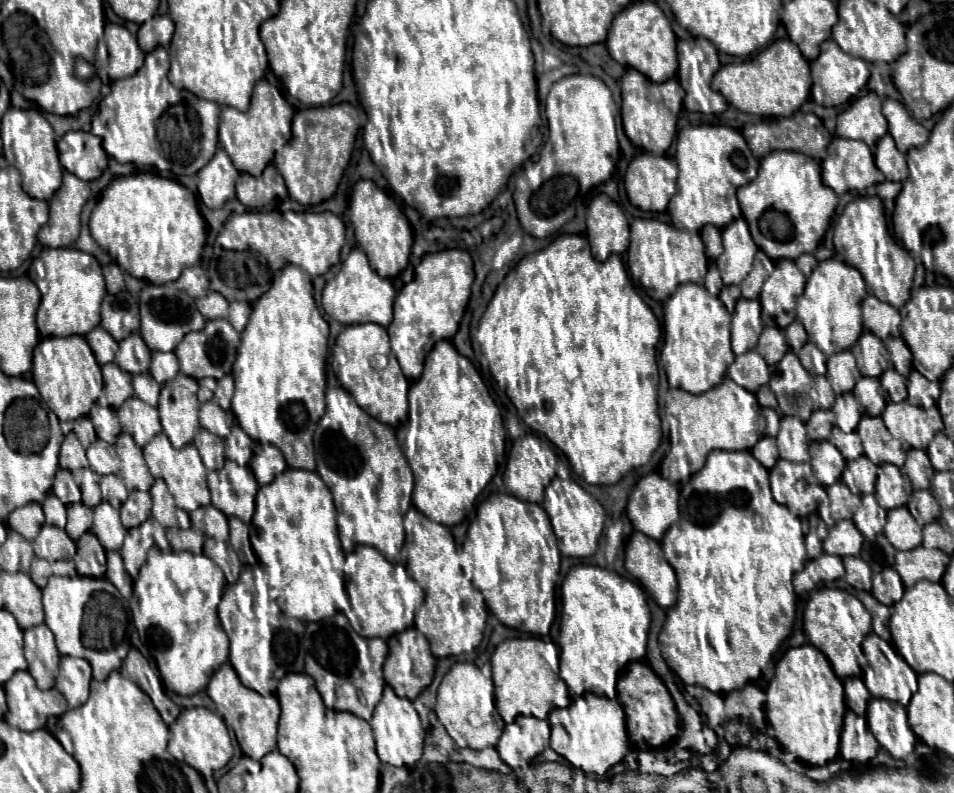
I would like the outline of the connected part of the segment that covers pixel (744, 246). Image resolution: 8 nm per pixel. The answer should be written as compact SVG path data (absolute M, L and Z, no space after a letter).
M743 218L733 220L727 228L723 228L723 254L717 260L717 268L721 272L723 284L728 286L734 284L739 286L743 298L743 282L749 278L753 264L755 264L755 252L757 246L751 240L747 222Z

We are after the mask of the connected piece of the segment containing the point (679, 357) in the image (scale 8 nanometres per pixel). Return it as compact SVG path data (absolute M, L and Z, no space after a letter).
M681 284L665 302L665 346L661 350L661 366L667 372L671 388L703 394L725 378L733 358L731 314L725 304L717 296L711 296L701 284Z

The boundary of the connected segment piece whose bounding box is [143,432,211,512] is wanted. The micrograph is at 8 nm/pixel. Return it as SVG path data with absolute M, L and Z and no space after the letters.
M161 432L143 448L143 456L145 456L145 462L147 462L153 478L165 480L171 496L175 498L175 504L181 510L193 512L195 508L211 504L209 488L207 488L207 470L205 470L203 462L201 462L201 456L199 456L199 452L197 452L197 448L193 444L187 444L187 446L177 450L169 442L169 438Z

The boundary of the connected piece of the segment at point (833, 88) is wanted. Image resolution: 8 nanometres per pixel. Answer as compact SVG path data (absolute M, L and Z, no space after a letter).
M825 40L819 46L821 54L817 60L811 62L811 74L813 74L813 90L811 96L815 100L815 104L819 106L841 106L845 102L849 102L851 98L855 98L859 94L859 90L867 84L869 80L869 64L865 60L859 60L855 56L845 54L835 40Z

